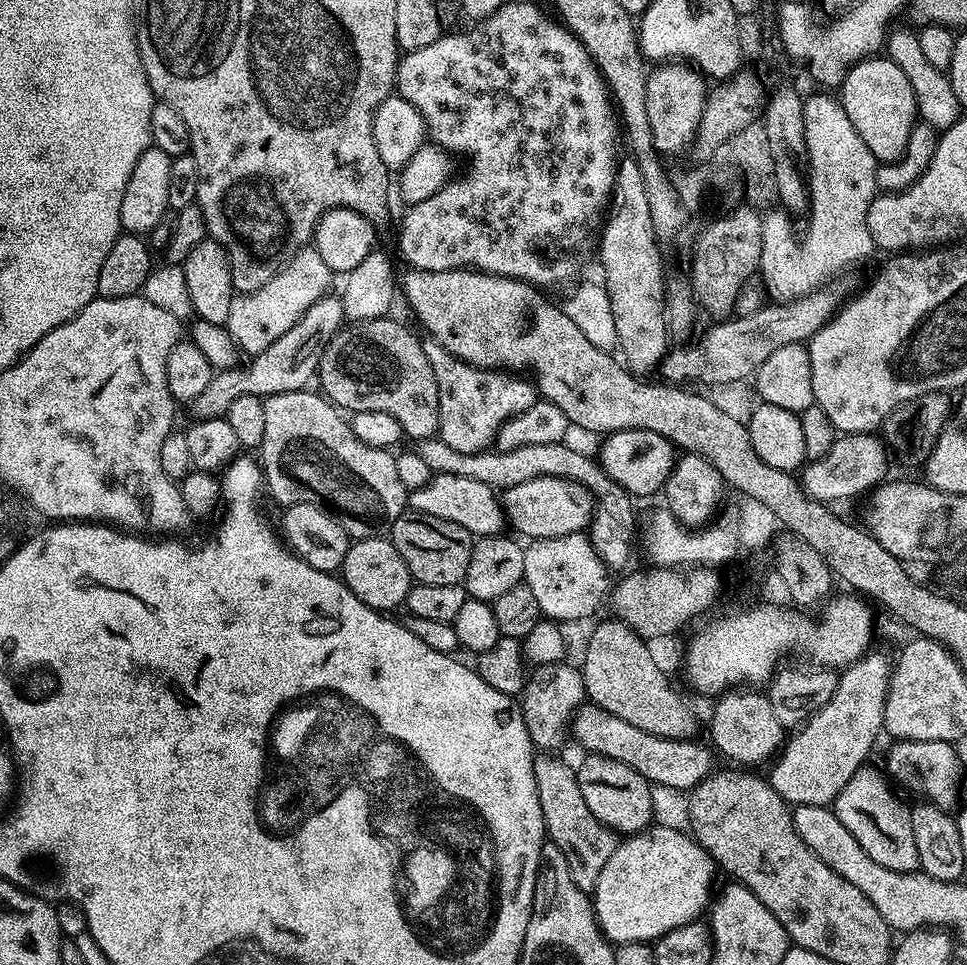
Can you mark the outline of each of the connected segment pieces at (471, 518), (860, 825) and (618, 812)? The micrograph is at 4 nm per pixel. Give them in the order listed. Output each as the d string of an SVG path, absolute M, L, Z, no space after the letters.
M458 474L433 475L423 487L409 491L407 507L413 512L434 514L434 518L446 518L476 538L499 536L506 528L502 500L494 489L486 486L486 482L474 482L474 478Z
M863 766L842 786L836 795L834 811L838 822L854 834L854 842L878 862L878 866L886 866L899 872L914 872L920 867L918 846L914 846L914 830L912 829L912 813L909 805L904 805L896 797L894 789L888 785L889 777L876 768Z
M588 754L583 758L580 768L578 766L575 769L574 775L582 792L582 798L585 799L586 806L590 807L590 812L613 831L626 836L635 835L647 829L653 821L652 786L648 780L642 778L630 766L625 766L622 762L605 756Z

